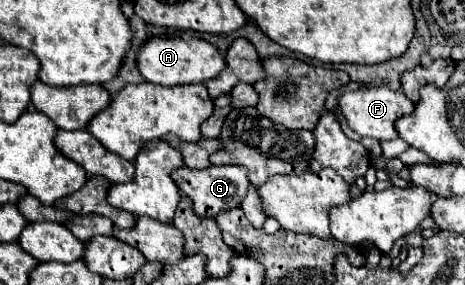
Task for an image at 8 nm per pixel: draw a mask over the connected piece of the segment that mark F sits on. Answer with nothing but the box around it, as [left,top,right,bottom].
[338,87,414,141]

